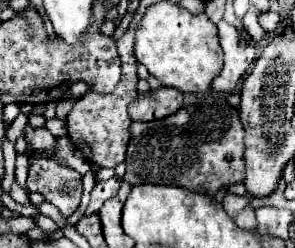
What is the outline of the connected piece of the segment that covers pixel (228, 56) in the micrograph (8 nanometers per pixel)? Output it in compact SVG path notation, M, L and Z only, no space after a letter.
M218 23L220 45L224 49L224 69L212 81L212 91L216 93L232 93L236 91L240 79L248 73L250 65L256 59L256 49L252 39L242 39L242 33L226 23Z

